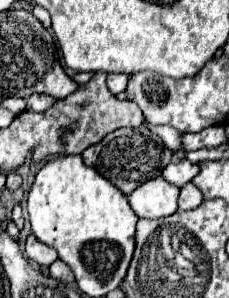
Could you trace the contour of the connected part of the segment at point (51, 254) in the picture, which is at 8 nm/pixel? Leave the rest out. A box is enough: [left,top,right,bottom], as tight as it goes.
[26,234,58,266]

